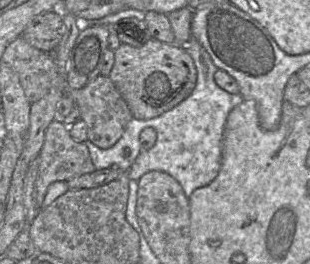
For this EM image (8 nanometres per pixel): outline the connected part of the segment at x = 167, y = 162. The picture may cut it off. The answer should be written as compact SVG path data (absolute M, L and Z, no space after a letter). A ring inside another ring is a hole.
M191 38L185 48L197 70L196 85L185 100L152 119L140 120L133 117L121 138L110 148L99 148L88 139L84 143L97 170L118 169L127 172L129 179L135 181L149 171L162 171L179 182L189 199L195 189L212 182L220 170L225 123L240 95L232 95L216 84L214 73L218 68L196 39ZM146 127L156 131L157 139L152 148L141 151L139 137Z

